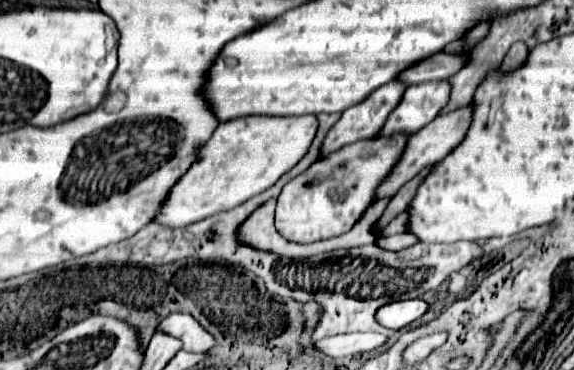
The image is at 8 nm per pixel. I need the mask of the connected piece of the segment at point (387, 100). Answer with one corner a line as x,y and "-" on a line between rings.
390,81
388,85
382,85
380,89
374,89
372,97
368,97
368,101
360,101
360,105
352,105
352,109
344,111
342,117
336,121
336,125
326,133
326,137
324,137
324,141
320,145
320,157
318,159
324,159
326,155
334,153
336,149
342,149
348,143
362,141
362,139
368,139
368,137
376,137
376,133
384,125
388,113
400,103
400,97
402,97
404,89
406,89
404,83

